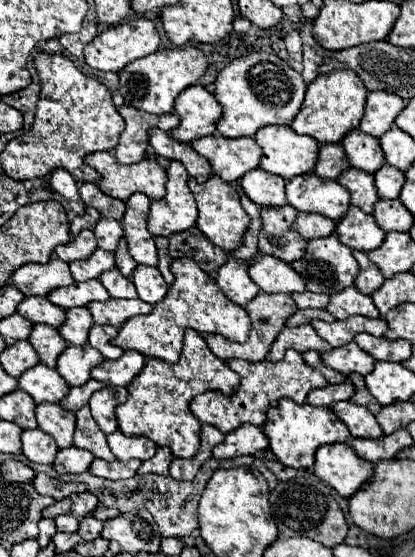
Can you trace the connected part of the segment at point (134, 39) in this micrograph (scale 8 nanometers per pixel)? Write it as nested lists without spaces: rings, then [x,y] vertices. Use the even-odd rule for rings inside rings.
[[[131,18],[119,26],[111,26],[107,28],[105,32],[97,34],[85,48],[83,48],[83,54],[85,54],[85,60],[91,68],[95,70],[109,70],[109,72],[119,72],[123,70],[129,62],[137,60],[137,58],[143,58],[147,54],[153,54],[159,46],[159,34],[157,34],[157,28],[155,24],[149,20],[149,18]]]

